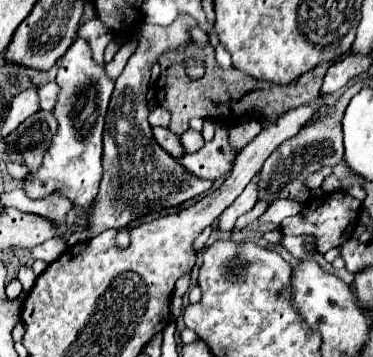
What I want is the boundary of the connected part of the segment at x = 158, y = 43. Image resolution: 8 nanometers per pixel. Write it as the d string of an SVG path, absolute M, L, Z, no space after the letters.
M179 16L177 22L173 22L173 26L153 26L143 22L139 26L139 32L135 34L139 46L135 50L135 54L129 58L125 70L121 72L121 76L115 80L115 90L109 102L109 110L107 110L107 118L105 118L105 134L103 134L103 180L101 180L101 188L99 194L95 198L95 212L89 218L89 226L91 226L91 236L97 236L109 228L117 228L123 230L131 224L131 220L147 214L147 212L157 212L161 208L171 208L177 206L189 198L201 196L203 192L207 192L213 186L213 180L201 180L195 178L193 174L189 174L187 170L183 170L183 166L179 166L155 140L151 134L151 126L147 122L147 86L149 86L149 78L151 78L151 68L153 64L159 62L159 56L165 54L167 50L177 50L183 46L189 46L193 42L189 30L197 26L197 20L193 16Z

